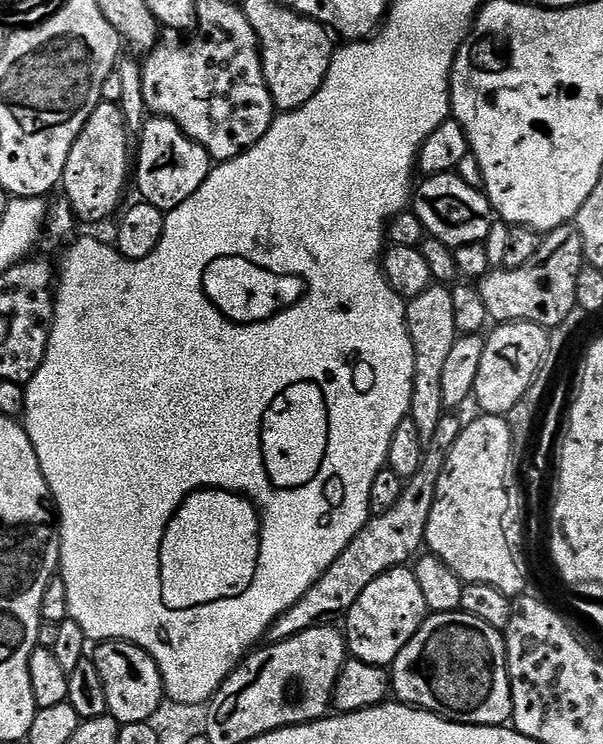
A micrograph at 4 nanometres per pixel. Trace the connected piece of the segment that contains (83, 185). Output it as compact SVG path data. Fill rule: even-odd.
M102 102L96 107L94 114L90 114L86 126L78 134L66 158L62 181L63 199L72 207L72 214L77 221L104 220L107 216L117 215L121 207L120 199L124 196L124 187L127 184L129 187L130 169L134 164L130 148L128 152L128 139L130 133L119 104Z

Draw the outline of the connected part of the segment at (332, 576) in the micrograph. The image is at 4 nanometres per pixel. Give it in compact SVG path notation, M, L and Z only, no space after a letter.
M445 414L440 417L440 421L431 429L432 441L428 440L423 449L418 472L405 483L398 502L394 502L390 510L373 515L362 531L348 543L346 550L342 550L342 554L338 554L338 558L334 558L331 566L320 575L318 582L314 582L314 586L310 586L310 590L306 590L306 594L302 594L302 598L290 606L290 610L282 613L269 626L267 643L277 644L286 638L294 638L294 634L302 634L302 630L321 627L331 621L328 620L331 616L343 617L352 609L354 602L362 598L362 590L366 590L374 578L392 568L407 565L425 547L424 535L428 529L430 510L436 501L436 483L444 469L448 451L460 436L462 420L456 416L459 415Z

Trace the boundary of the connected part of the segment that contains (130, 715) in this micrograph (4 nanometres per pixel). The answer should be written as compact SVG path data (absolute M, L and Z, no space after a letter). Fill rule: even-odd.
M106 640L95 645L96 653L91 653L90 659L98 666L98 674L102 677L102 686L106 689L106 706L108 715L120 725L128 723L146 723L166 700L162 674L146 654L136 644L125 640Z

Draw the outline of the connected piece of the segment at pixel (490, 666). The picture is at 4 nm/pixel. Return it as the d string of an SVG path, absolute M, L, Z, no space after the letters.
M437 612L425 619L424 625L406 642L398 658L390 665L390 688L401 704L433 712L455 724L473 724L498 728L512 719L512 691L508 677L508 659L504 633L486 626L486 622L465 612Z

